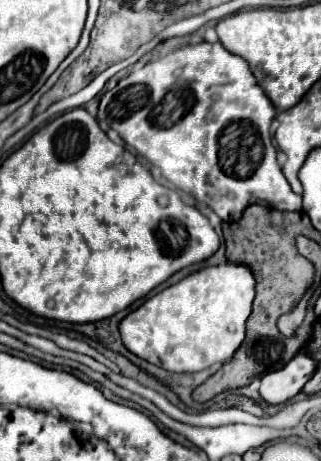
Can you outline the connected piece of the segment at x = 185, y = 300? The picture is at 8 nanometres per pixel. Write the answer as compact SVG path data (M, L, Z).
M225 262L219 266L207 266L145 300L137 310L133 310L121 320L119 332L129 352L155 366L161 366L169 372L199 372L213 364L223 364L225 360L231 360L231 356L245 338L245 322L251 314L253 298L255 276L247 268L247 264Z

